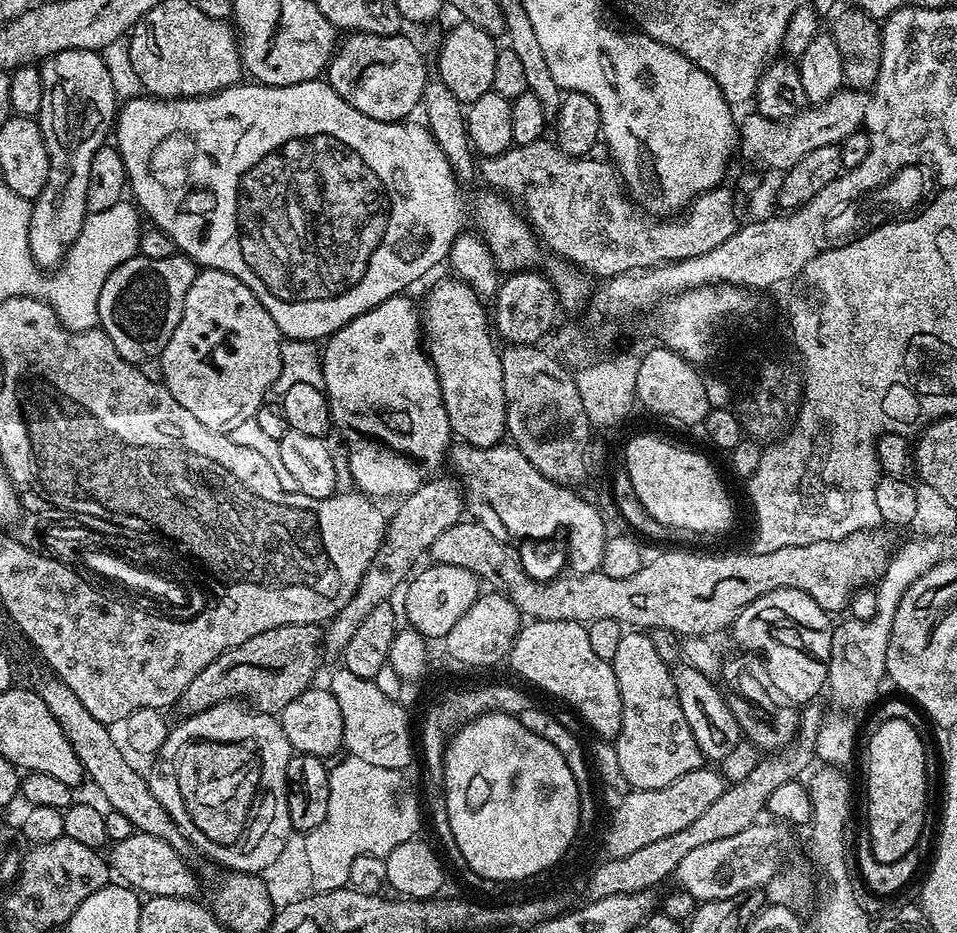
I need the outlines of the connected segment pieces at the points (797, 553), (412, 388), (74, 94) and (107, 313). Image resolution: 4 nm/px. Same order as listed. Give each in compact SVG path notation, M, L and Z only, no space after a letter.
M875 528L868 529L866 531L854 531L852 534L848 534L846 538L835 540L834 542L812 542L812 544L804 544L804 546L789 546L774 550L768 553L756 553L753 550L747 550L742 554L728 554L726 556L708 556L706 554L696 554L692 551L684 548L670 548L668 552L662 552L658 556L654 557L643 563L641 568L631 577L624 578L610 578L606 576L601 570L590 570L581 574L572 574L576 576L568 576L569 574L562 574L552 580L542 581L532 579L528 575L526 580L522 582L522 586L518 590L514 590L511 596L507 597L515 606L517 606L520 613L529 619L535 620L548 620L548 621L578 621L583 624L589 624L598 618L610 618L611 620L618 621L622 626L629 626L632 628L639 628L642 630L651 630L653 628L668 629L674 631L679 637L707 637L712 636L714 632L718 632L722 629L724 631L729 629L736 620L737 614L742 609L750 604L752 601L756 601L762 594L773 592L776 589L788 588L802 590L804 593L814 598L814 602L818 602L823 609L829 614L837 614L844 609L849 607L851 603L851 593L857 588L865 587L867 584L874 584L879 581L882 573L885 572L885 568L891 560L891 555L894 551L894 543L892 544L891 536L884 532L885 529Z
M404 294L391 296L386 302L346 322L346 326L327 337L322 348L322 391L328 398L330 424L335 431L336 428L340 431L348 447L348 472L356 483L353 485L371 498L411 495L441 471L440 463L445 463L454 440L439 378L422 343L421 313L406 297Z
M62 50L53 56L47 56L39 65L42 82L42 106L38 123L40 133L46 142L46 154L50 158L50 174L46 174L46 186L42 186L42 194L32 205L28 245L32 260L44 270L52 270L63 261L68 248L78 238L84 225L84 217L89 210L86 206L86 186L90 186L90 161L94 154L105 147L107 138L114 128L118 111L118 98L114 94L114 86L110 83L110 73L106 70L106 62L100 52L90 50Z
M137 254L106 278L98 298L99 327L114 342L114 350L118 350L120 357L134 366L147 365L147 360L159 357L182 318L186 294L197 271L197 265L183 254L166 258Z

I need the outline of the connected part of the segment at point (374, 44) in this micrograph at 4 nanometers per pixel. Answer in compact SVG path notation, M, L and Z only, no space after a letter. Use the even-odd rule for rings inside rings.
M365 32L345 35L328 63L326 83L354 110L366 114L366 118L387 124L407 121L411 117L408 115L421 107L430 73L419 46L404 35L379 36Z

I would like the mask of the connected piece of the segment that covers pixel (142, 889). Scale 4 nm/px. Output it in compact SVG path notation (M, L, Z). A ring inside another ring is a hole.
M133 830L130 838L122 838L111 845L110 868L127 887L149 896L173 896L179 900L195 897L196 876L185 857L162 838Z

